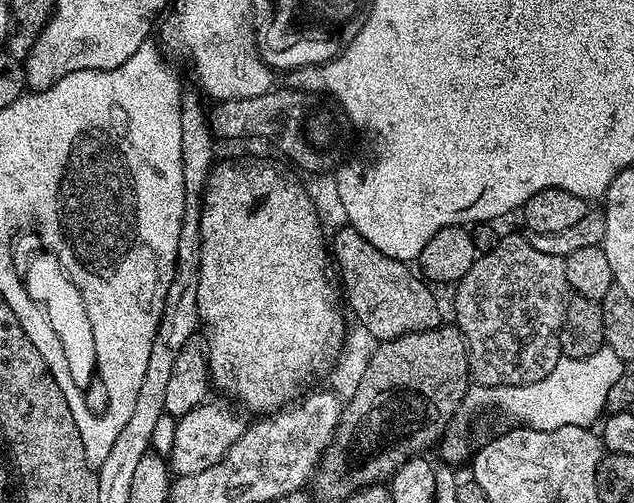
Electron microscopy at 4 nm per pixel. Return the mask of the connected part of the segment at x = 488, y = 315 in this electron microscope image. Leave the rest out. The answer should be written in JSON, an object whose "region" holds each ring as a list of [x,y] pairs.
{"region":[[[503,235],[495,248],[479,255],[472,270],[464,274],[453,292],[453,319],[466,339],[470,374],[475,385],[483,388],[510,388],[513,384],[538,382],[552,373],[557,360],[563,356],[566,306],[572,299],[563,257],[536,250],[536,246],[532,246],[525,235]]]}

